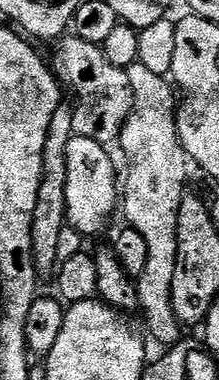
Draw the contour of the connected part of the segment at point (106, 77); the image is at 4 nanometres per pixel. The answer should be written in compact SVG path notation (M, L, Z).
M67 36L57 42L57 49L52 59L53 74L60 84L61 108L55 112L50 120L50 133L46 141L56 145L56 157L62 159L65 147L72 139L90 138L102 143L107 137L115 136L116 125L112 121L116 115L112 107L116 97L122 109L130 103L128 95L129 72L121 67L110 65L103 59L103 50L99 44L78 41L77 38Z

